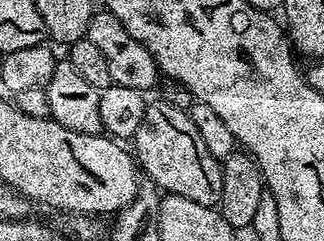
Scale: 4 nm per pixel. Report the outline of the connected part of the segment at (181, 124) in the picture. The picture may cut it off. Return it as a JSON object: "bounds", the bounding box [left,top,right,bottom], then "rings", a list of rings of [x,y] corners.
{"bounds":[131,100,222,207],"rings":[[[162,100],[156,104],[146,104],[143,123],[139,123],[139,131],[131,139],[138,166],[148,180],[156,183],[158,190],[166,194],[183,195],[183,199],[195,199],[195,203],[217,207],[220,203],[217,176],[221,174],[222,162],[211,155],[211,151],[207,151],[186,110],[171,107]]]}

